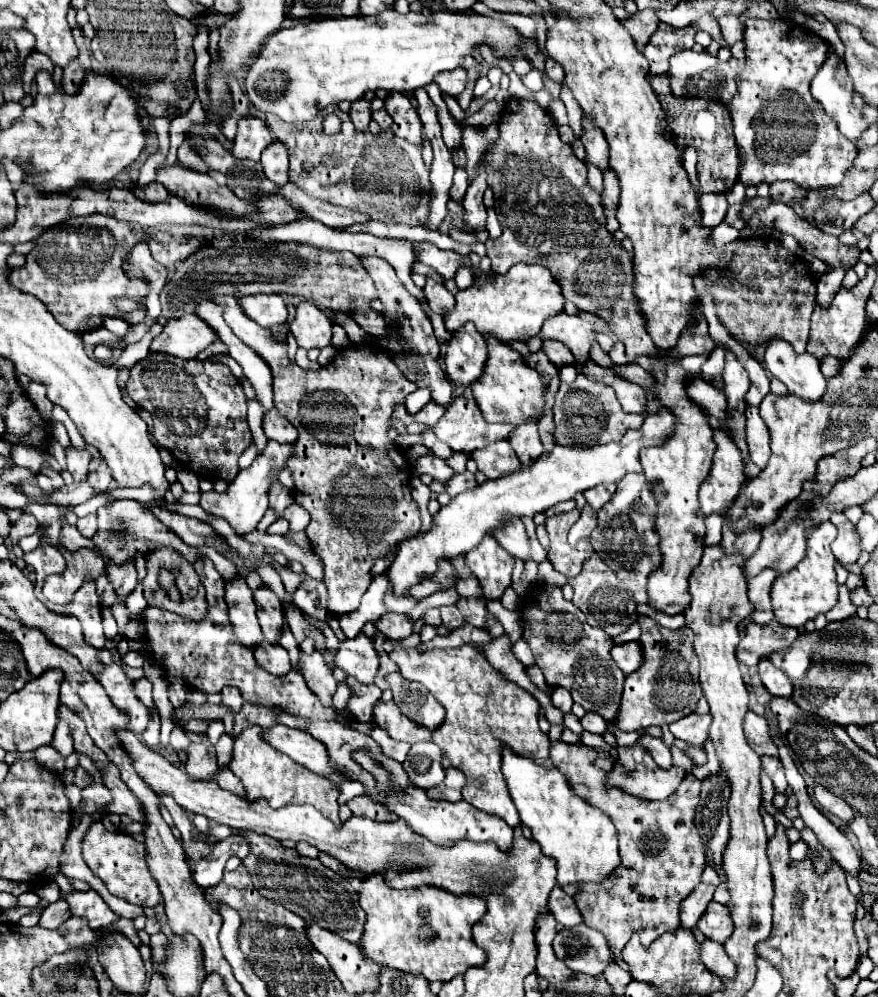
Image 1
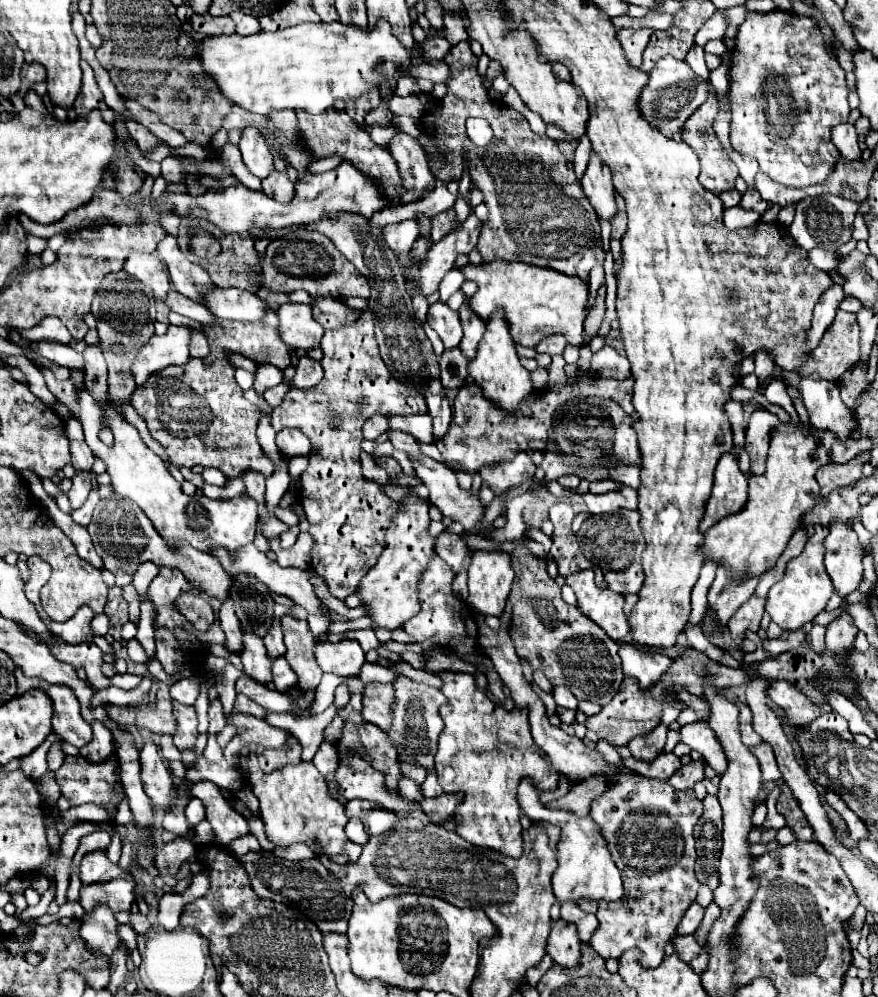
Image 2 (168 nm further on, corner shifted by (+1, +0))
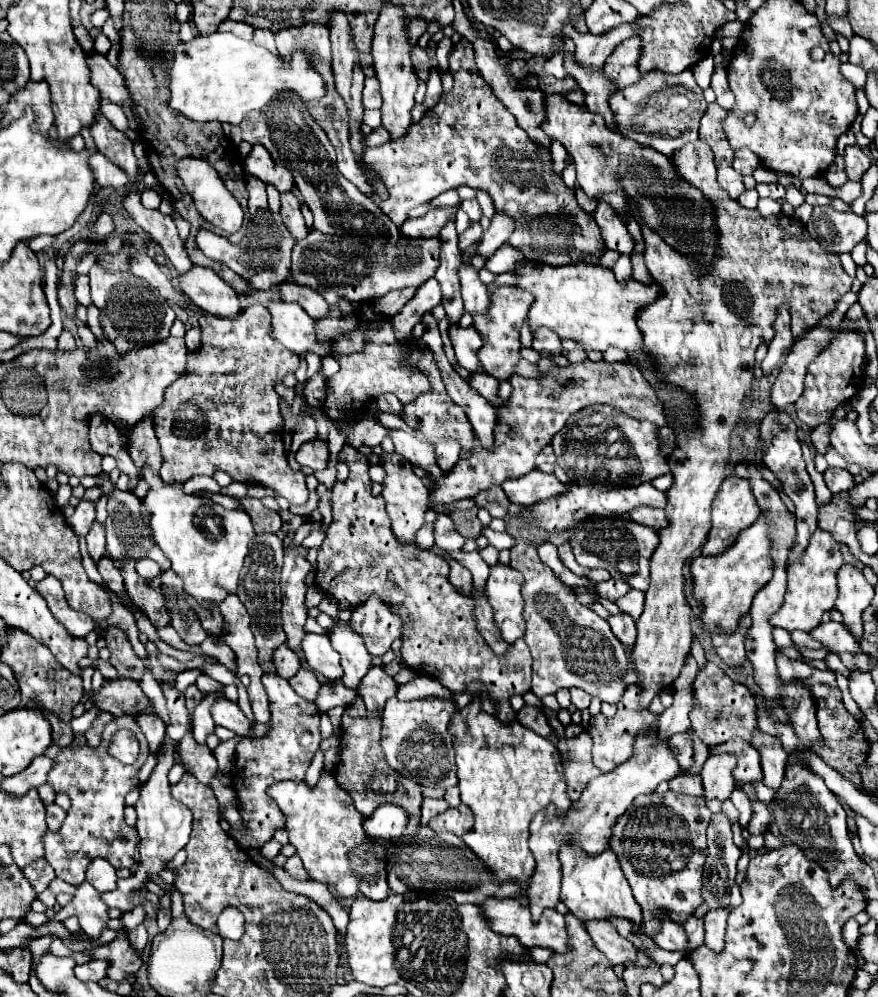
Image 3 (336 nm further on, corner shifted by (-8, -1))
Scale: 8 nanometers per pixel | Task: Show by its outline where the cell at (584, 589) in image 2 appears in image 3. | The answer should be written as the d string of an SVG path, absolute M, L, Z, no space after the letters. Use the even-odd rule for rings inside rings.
M629 614L611 616L609 618L609 626L611 626L613 634L619 638L621 644L625 644L625 646L633 646L635 644L637 628L635 628L635 622L633 622L633 618Z

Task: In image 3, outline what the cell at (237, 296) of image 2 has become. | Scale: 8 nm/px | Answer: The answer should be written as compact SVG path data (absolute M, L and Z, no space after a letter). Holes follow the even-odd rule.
M193 266L187 274L179 276L179 286L181 292L207 314L233 318L241 312L235 290L225 284L211 268Z

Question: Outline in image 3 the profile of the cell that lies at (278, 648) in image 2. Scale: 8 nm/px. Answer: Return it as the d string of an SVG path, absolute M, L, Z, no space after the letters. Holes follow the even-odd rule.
M283 644L281 648L275 650L273 662L277 666L277 674L281 678L285 678L285 680L289 680L291 676L295 676L295 672L299 672L299 668L301 668L301 662L299 662L297 654L293 650L289 650L287 644Z

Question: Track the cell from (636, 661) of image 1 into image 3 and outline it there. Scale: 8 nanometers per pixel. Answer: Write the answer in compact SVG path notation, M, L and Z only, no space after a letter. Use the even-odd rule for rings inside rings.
M709 662L707 668L699 670L695 678L695 706L691 710L691 726L705 746L723 744L735 736L751 740L753 732L757 730L755 710L757 702L751 692L743 684L733 682L729 676L725 676L717 664Z

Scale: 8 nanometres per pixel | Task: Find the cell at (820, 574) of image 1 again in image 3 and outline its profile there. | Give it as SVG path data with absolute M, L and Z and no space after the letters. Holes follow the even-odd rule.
M817 528L815 534L811 536L809 546L805 548L803 556L787 568L789 584L787 584L785 600L783 600L781 608L771 616L769 622L773 626L785 628L789 632L793 632L793 630L811 632L813 628L817 628L821 622L821 616L835 608L835 596L837 596L835 576L841 566L843 566L843 558L839 552L839 542L829 532L823 532Z

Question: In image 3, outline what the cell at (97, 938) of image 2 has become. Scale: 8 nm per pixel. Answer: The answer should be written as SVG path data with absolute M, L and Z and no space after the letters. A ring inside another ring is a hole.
M89 882L79 884L71 902L55 916L59 916L59 922L67 920L69 916L75 916L81 924L81 930L91 938L99 938L109 920L105 902L99 898L99 892Z

